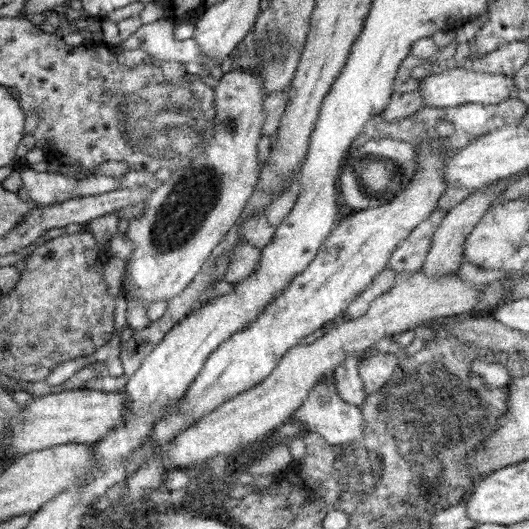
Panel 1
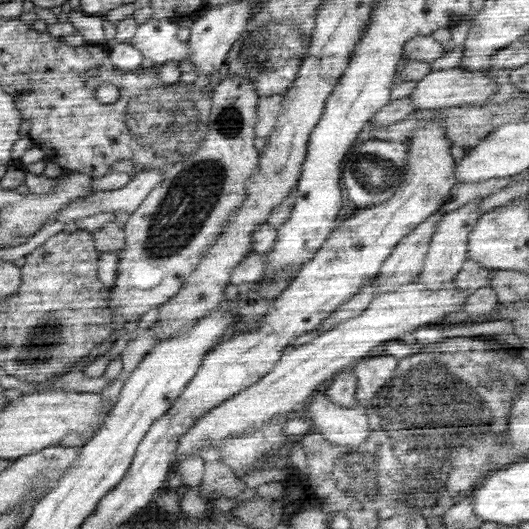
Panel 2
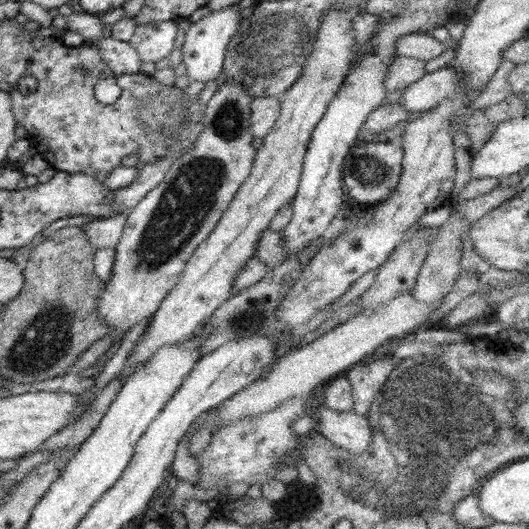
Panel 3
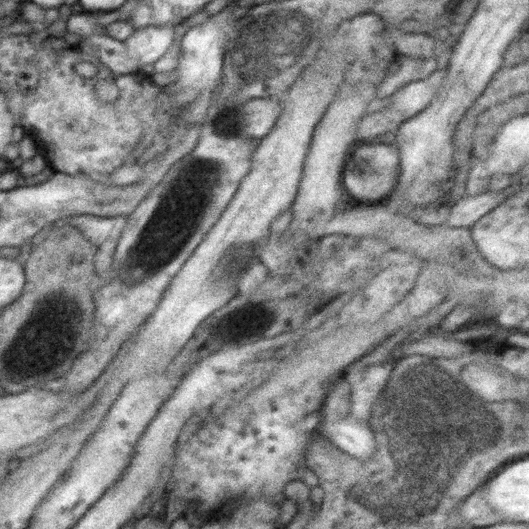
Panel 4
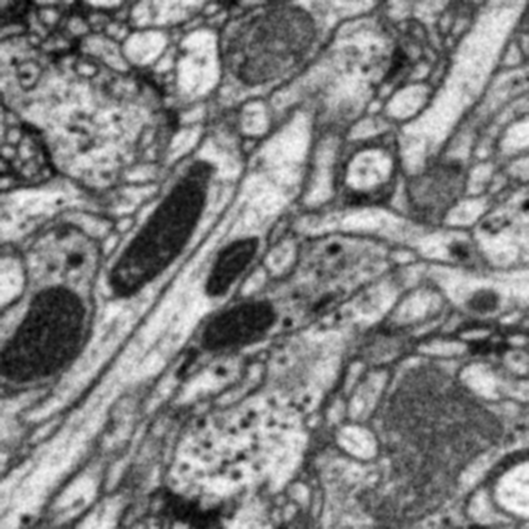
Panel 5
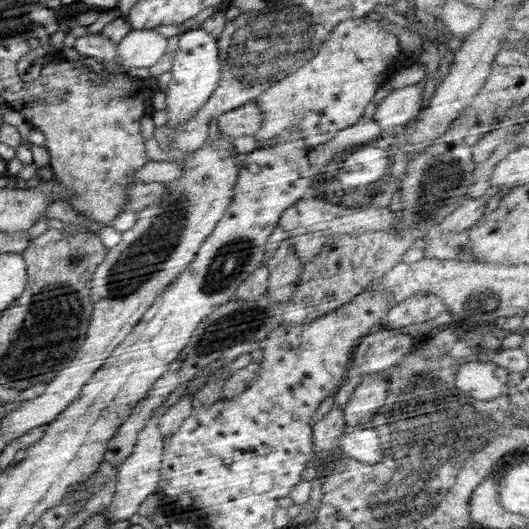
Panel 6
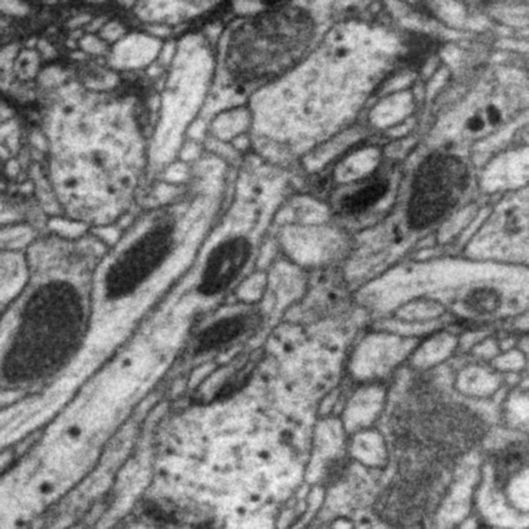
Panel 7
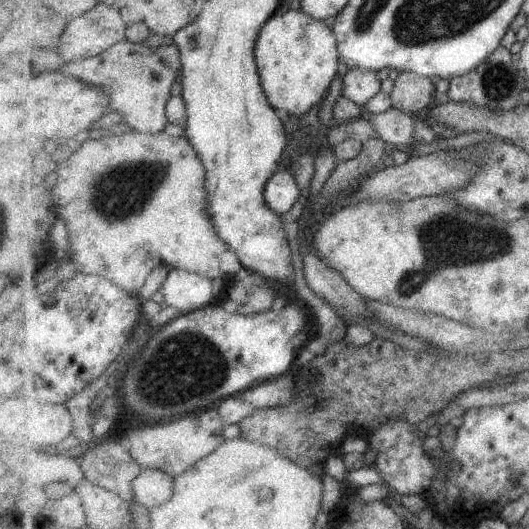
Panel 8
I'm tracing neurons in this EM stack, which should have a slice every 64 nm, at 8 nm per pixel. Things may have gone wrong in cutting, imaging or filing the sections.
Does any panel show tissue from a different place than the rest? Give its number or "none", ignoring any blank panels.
8

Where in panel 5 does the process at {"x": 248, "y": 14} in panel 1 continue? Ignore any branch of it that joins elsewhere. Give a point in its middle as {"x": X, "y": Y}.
{"x": 199, "y": 70}

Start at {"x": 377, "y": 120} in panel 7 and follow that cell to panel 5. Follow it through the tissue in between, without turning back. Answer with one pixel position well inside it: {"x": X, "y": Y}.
{"x": 409, "y": 99}

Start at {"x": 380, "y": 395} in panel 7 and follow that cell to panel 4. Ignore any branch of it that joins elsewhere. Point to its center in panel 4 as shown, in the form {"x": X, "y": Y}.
{"x": 366, "y": 385}

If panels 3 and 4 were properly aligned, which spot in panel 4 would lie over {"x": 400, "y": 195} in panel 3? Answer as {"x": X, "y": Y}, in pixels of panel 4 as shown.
{"x": 400, "y": 195}

